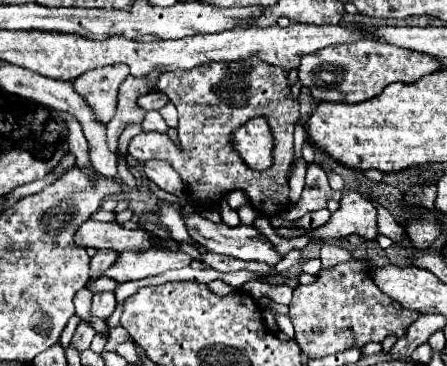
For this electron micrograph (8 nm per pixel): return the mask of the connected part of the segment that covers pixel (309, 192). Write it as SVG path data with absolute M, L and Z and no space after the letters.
M310 165L306 171L306 185L304 185L304 191L302 191L298 205L284 207L280 211L280 217L284 221L296 221L310 211L324 209L330 199L336 199L336 195L328 185L326 173L318 165Z

